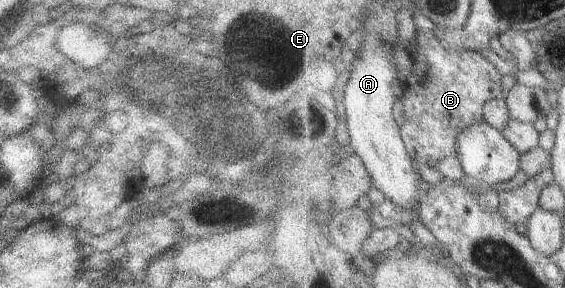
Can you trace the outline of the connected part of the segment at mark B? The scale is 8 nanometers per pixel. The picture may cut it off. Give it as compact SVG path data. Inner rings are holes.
M417 30L417 53L413 55L412 76L405 81L407 89L402 100L407 109L407 125L402 128L403 139L414 161L420 162L427 170L435 169L439 162L458 151L460 135L468 127L485 121L483 109L493 98L503 98L503 75L489 61L489 58L475 50L450 50L444 46L442 39L433 31Z

